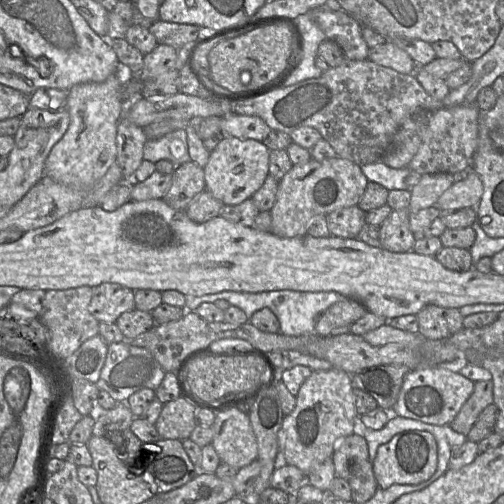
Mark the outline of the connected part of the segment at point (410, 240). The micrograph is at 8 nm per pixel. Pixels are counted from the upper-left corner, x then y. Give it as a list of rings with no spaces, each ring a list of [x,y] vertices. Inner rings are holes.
[[[409,208],[393,210],[379,226],[379,241],[383,249],[394,253],[413,250],[418,236],[409,227]]]

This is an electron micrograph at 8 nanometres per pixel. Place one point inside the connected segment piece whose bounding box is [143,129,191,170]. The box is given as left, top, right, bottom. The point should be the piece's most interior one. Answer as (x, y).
(154, 150)

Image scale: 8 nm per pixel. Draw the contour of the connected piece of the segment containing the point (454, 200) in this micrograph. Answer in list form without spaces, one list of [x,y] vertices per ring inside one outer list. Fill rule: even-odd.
[[[472,171],[460,182],[454,182],[438,199],[436,207],[443,213],[460,208],[478,205],[483,195],[483,182],[480,176]]]

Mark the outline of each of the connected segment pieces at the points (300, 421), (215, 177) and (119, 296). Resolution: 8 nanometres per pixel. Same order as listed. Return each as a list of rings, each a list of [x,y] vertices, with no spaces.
[[[334,367],[312,371],[299,389],[293,411],[284,417],[278,431],[277,467],[286,464],[296,466],[308,475],[333,456],[341,439],[356,432],[358,419],[351,375]]]
[[[225,136],[210,152],[204,166],[206,190],[225,206],[240,204],[251,198],[269,175],[270,150],[261,141]]]
[[[116,283],[92,288],[89,312],[98,322],[116,323],[119,316],[135,308],[135,291]]]

